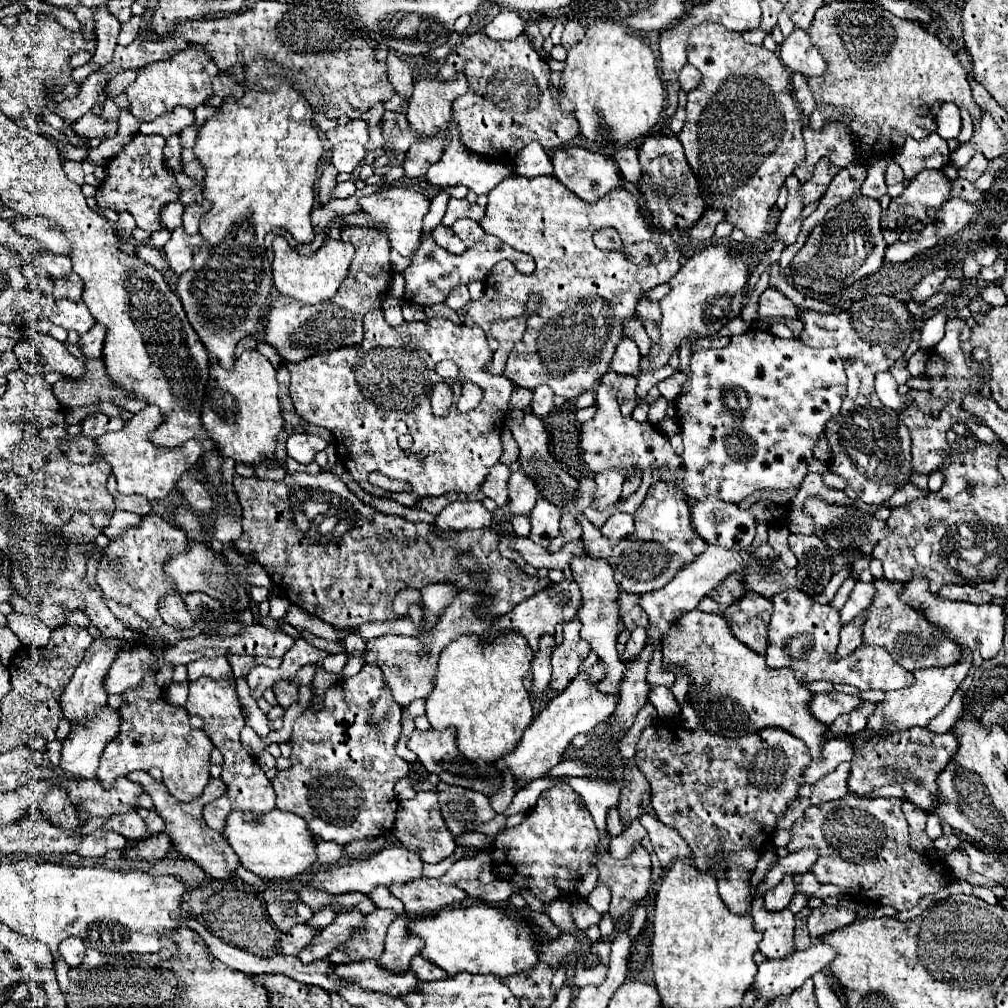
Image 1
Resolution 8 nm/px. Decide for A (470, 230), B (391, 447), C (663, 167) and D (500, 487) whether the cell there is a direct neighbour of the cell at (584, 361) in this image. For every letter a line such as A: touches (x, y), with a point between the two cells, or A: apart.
A: touches (481, 227)
B: touches (484, 334)
C: touches (663, 232)
D: apart

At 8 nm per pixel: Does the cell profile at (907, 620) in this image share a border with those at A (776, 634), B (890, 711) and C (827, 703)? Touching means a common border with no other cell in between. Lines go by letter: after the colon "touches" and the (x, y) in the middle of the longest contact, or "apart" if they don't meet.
A: touches (889, 654)
B: touches (946, 665)
C: apart

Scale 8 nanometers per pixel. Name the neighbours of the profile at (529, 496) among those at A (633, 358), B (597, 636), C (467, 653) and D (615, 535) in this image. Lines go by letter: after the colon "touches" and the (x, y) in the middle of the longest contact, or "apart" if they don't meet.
A: apart
B: apart
C: apart
D: apart

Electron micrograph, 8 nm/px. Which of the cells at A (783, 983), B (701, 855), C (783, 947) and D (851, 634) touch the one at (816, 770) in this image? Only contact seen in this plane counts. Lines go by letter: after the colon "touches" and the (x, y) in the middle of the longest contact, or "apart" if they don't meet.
A: apart
B: touches (804, 771)
C: apart
D: apart

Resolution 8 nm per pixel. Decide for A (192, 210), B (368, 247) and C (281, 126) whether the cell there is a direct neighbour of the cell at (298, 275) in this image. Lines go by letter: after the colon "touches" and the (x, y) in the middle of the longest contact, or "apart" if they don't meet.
A: apart
B: touches (336, 291)
C: touches (272, 277)

